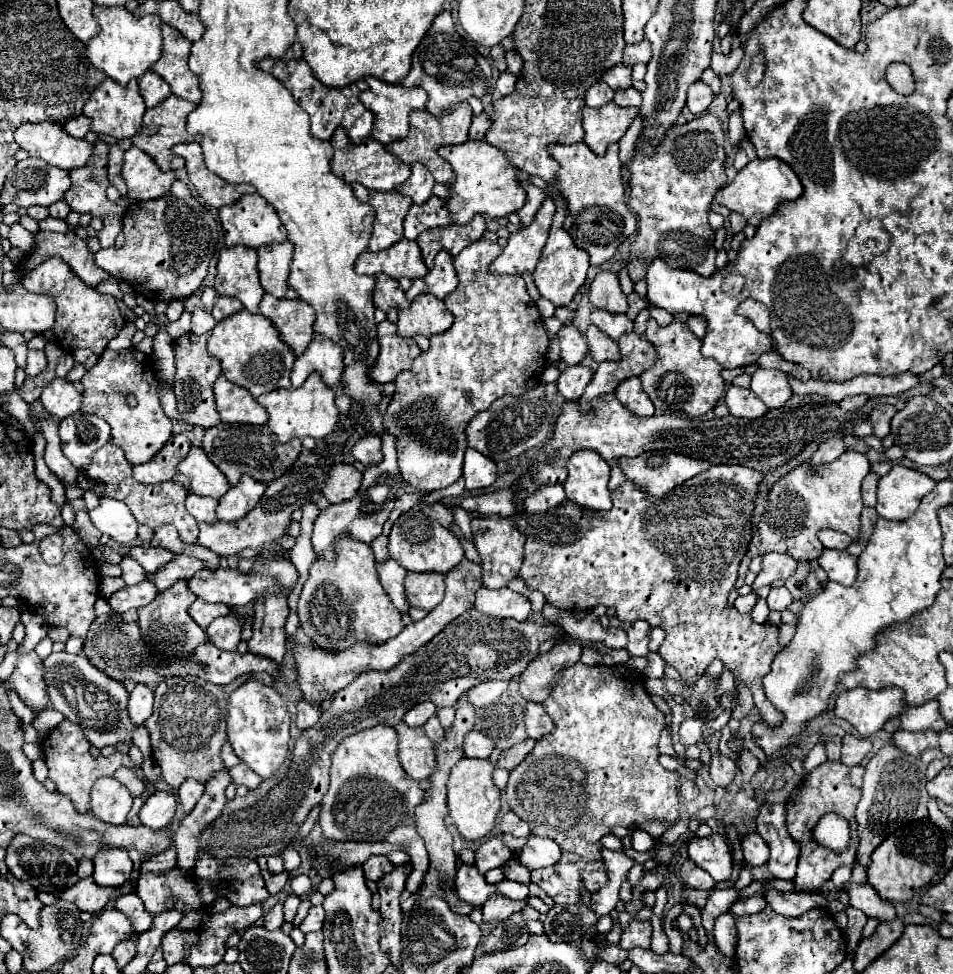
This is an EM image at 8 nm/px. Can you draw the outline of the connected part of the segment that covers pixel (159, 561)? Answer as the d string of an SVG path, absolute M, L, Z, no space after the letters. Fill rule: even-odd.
M135 546L129 550L129 556L133 556L147 574L155 574L155 570L159 570L161 566L165 566L167 562L173 560L173 554L165 548L153 548L153 546Z

